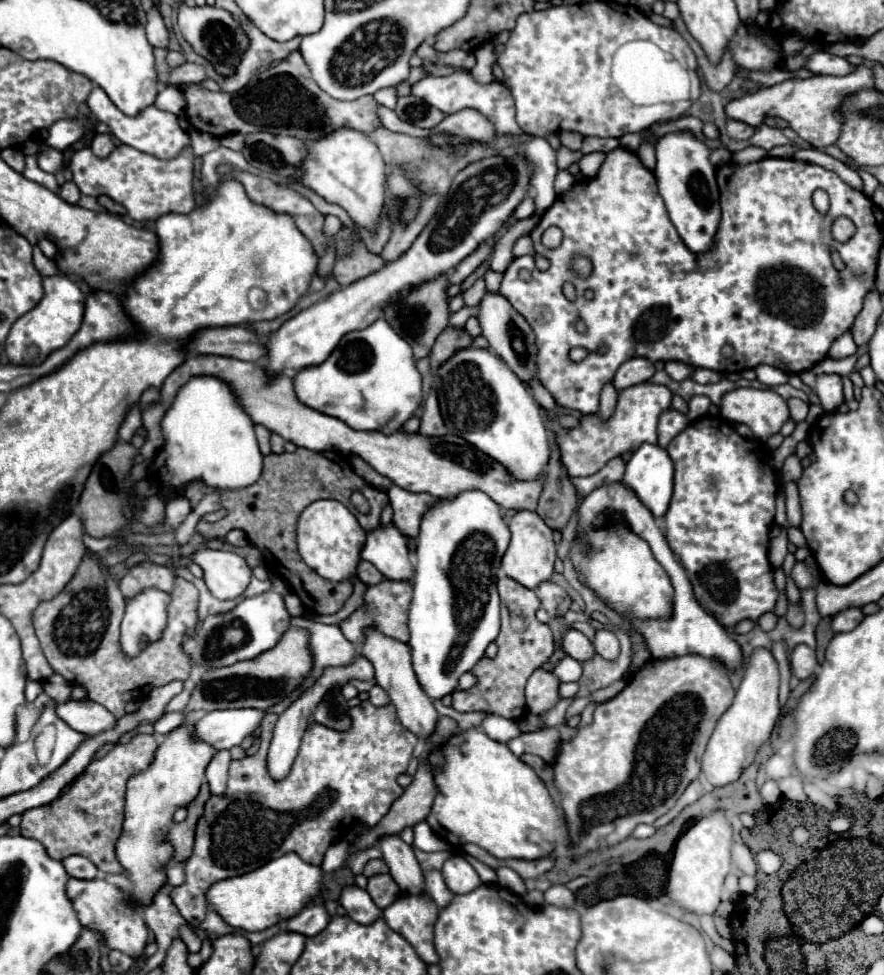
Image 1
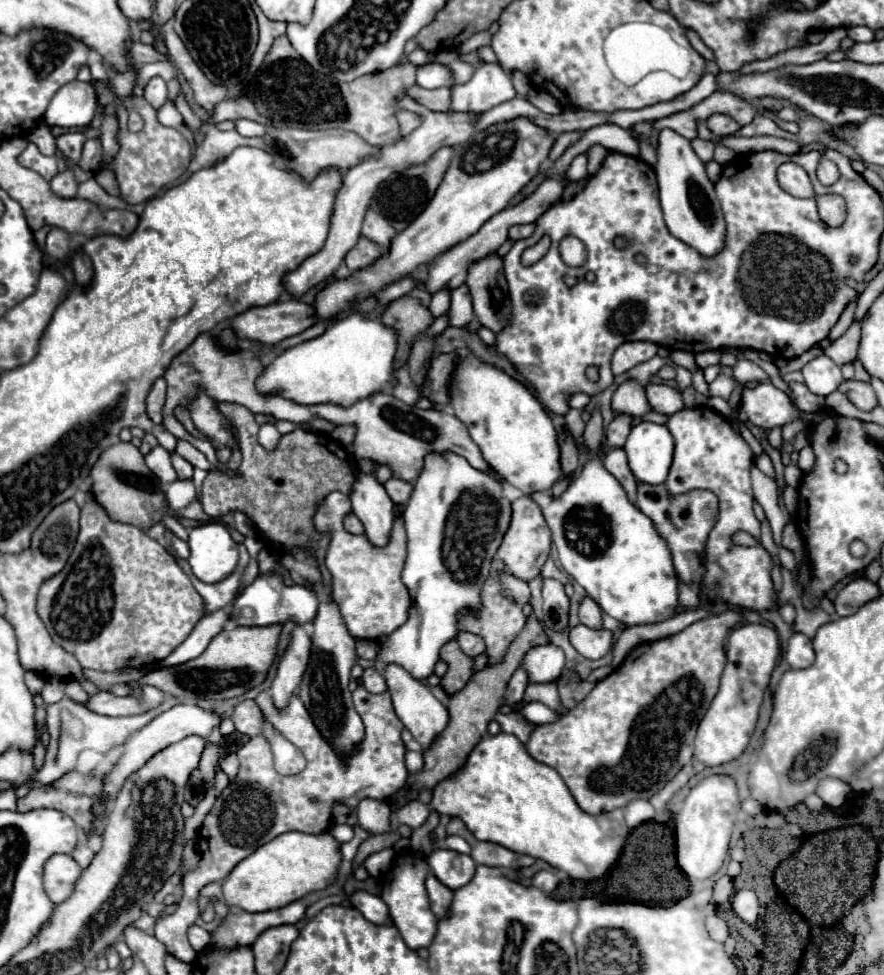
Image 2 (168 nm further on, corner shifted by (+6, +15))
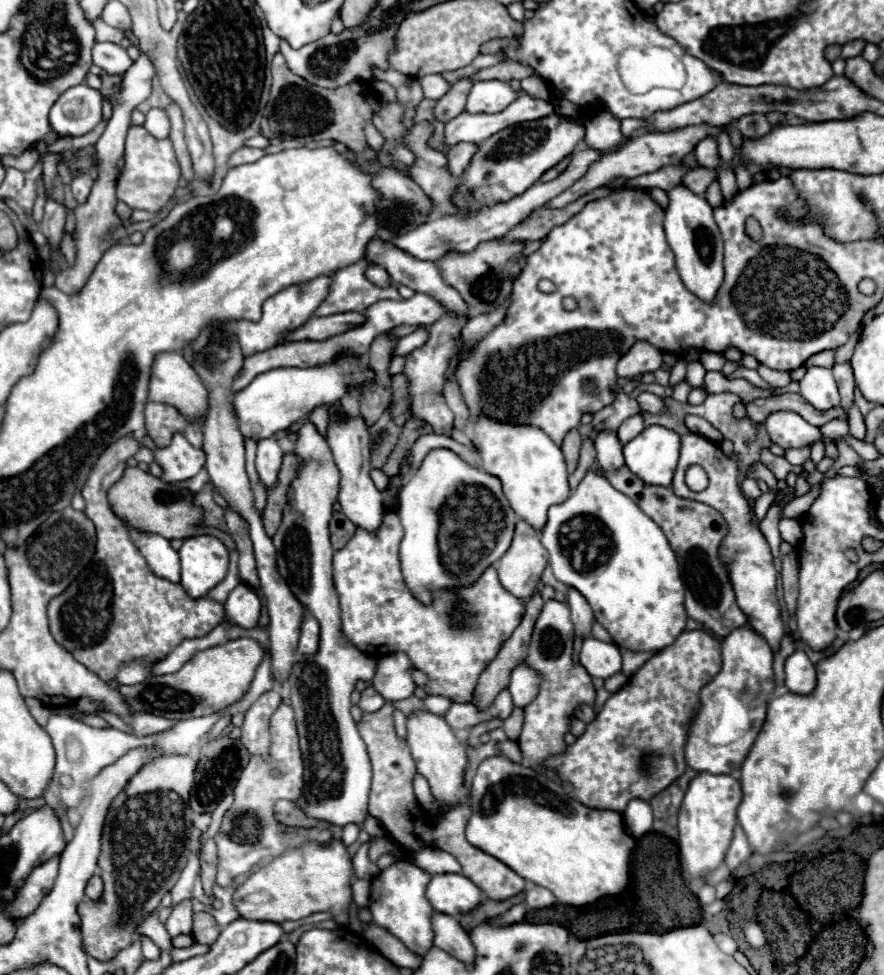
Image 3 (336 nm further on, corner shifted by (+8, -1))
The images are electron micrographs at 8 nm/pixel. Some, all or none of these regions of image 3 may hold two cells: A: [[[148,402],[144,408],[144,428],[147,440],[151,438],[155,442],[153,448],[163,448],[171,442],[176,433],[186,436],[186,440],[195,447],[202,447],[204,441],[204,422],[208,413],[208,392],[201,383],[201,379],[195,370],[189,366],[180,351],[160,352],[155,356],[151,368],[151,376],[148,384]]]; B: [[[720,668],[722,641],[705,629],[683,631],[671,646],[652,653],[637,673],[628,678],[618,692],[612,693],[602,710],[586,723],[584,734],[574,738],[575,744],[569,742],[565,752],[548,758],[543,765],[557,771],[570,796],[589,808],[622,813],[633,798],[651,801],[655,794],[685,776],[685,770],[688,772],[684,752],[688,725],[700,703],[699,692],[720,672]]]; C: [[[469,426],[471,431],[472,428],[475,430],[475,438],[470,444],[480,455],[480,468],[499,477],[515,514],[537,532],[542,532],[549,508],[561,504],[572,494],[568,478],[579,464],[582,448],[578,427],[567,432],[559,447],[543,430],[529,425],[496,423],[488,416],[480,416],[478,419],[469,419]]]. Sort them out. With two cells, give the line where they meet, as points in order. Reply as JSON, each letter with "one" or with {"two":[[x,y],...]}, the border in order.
{"A":{"two":[[148,401],[152,400],[174,405],[182,413],[191,417],[205,414]]},"B":"one","C":{"two":[[561,447],[560,449],[569,474]]}}

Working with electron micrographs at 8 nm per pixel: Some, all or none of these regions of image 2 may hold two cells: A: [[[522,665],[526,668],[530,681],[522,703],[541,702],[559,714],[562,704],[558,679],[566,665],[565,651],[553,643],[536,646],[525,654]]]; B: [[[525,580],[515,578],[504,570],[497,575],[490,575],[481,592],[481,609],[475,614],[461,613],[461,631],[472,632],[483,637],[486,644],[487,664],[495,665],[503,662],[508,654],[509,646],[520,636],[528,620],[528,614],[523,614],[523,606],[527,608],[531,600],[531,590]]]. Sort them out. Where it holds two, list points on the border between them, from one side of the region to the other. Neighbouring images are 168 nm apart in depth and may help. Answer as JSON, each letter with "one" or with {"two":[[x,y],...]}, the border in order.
{"A":{"two":[[557,680],[543,682],[530,683]]},"B":"one"}

